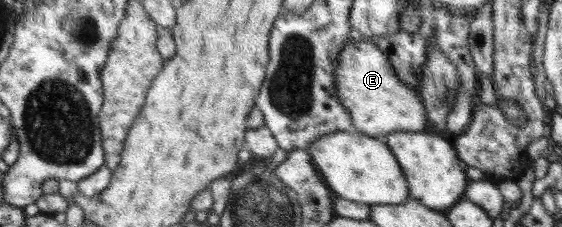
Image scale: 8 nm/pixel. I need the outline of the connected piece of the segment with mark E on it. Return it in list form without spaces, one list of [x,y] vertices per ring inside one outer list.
[[[350,38],[345,42],[338,55],[333,87],[349,112],[354,130],[376,138],[381,143],[385,143],[386,135],[396,131],[423,131],[427,129],[428,115],[422,98],[415,93],[415,89],[409,89],[405,82],[401,81],[390,59],[368,39],[355,41]]]

